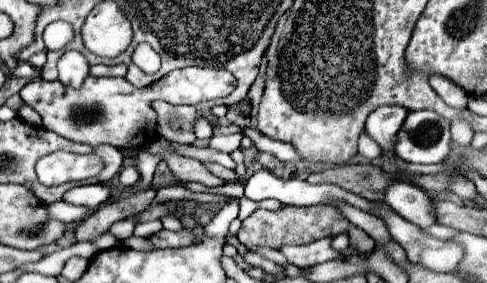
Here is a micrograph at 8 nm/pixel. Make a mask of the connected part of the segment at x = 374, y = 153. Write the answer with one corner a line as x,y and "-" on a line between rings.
364,132
362,136
360,136
360,144
358,144
358,152
366,158
366,160
370,160
370,162
376,162
378,158
380,158
380,154
382,154
382,150
380,150
380,146

